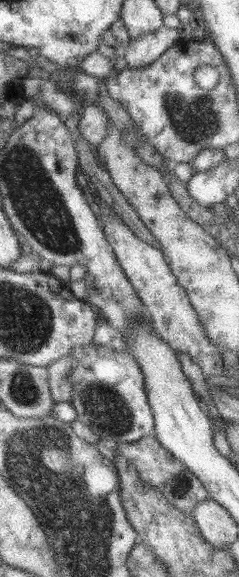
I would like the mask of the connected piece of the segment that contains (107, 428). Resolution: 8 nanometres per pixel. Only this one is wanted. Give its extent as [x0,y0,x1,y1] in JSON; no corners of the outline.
[71,344,156,444]

